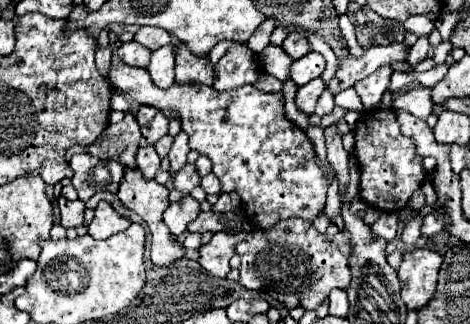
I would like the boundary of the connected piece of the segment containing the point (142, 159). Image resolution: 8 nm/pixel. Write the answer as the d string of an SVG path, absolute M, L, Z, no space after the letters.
M140 146L136 152L136 164L144 172L144 178L154 178L160 170L160 156L156 154L154 146Z

